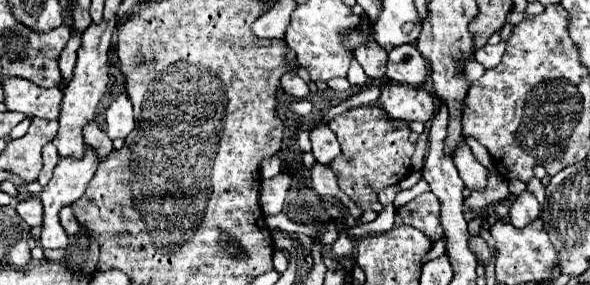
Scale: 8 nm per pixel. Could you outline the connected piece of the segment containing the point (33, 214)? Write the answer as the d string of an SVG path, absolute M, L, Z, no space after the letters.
M40 199L20 201L18 207L16 207L16 211L18 211L18 215L20 215L30 227L40 225L40 221L42 221L42 205L40 205Z

